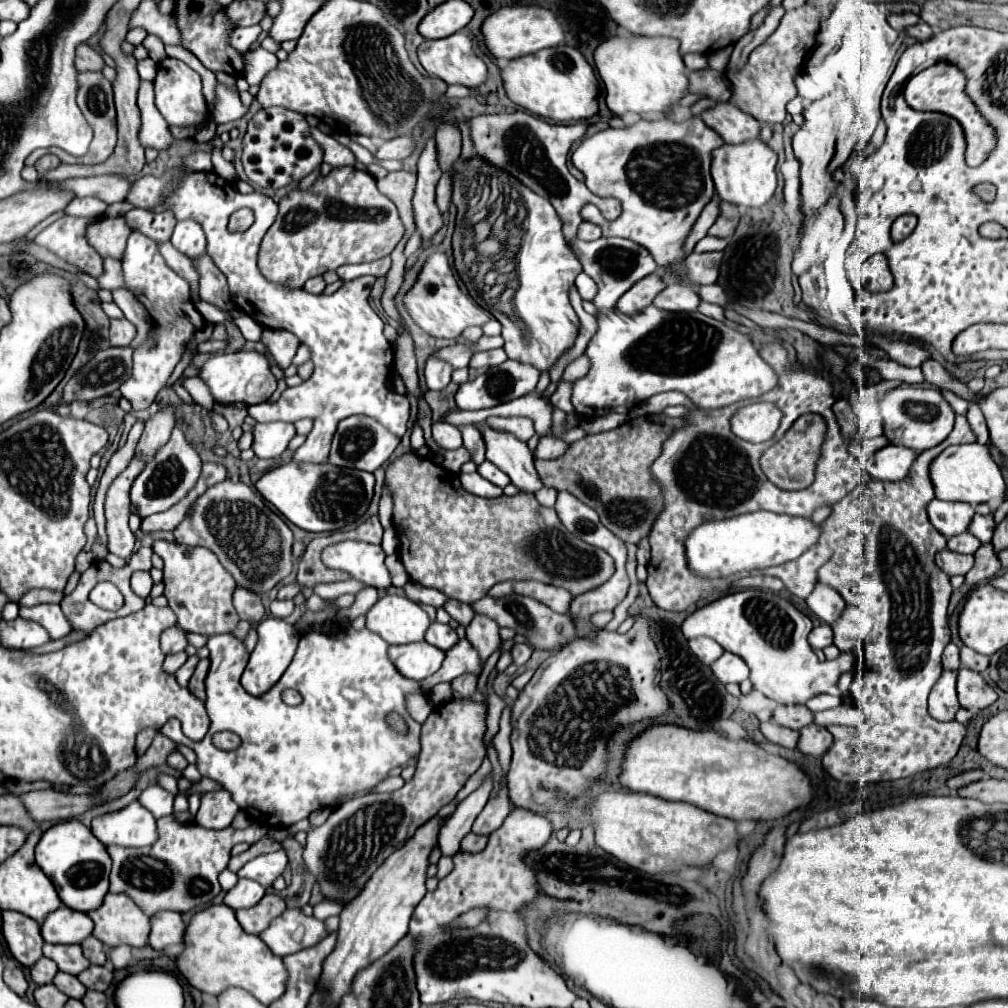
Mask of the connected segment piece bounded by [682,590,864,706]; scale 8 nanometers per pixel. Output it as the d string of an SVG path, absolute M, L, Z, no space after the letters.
M742 590L722 596L682 622L682 634L686 638L708 636L716 640L724 650L740 656L750 668L750 682L770 700L790 706L806 704L812 696L832 694L840 696L838 676L852 670L857 658L864 659L863 643L857 642L850 652L841 652L832 662L818 662L808 644L810 618L798 612L788 600L770 590Z

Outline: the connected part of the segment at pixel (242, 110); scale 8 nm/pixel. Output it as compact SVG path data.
M218 84L216 94L218 94L218 104L216 104L214 112L212 112L212 120L214 120L216 124L234 122L234 120L242 118L242 116L248 112L248 108L240 102L238 92L228 90L228 88L224 88L224 86Z

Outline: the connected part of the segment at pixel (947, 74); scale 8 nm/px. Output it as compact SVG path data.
M934 64L926 70L922 70L920 74L916 74L906 90L904 90L904 96L906 96L906 102L910 108L914 110L920 110L920 112L940 112L940 114L946 114L950 118L954 118L962 130L964 130L964 138L966 138L966 156L968 156L968 164L970 166L978 166L984 162L984 158L992 152L994 148L994 130L984 122L984 118L980 116L980 112L974 108L972 100L966 96L964 92L964 76L958 68L950 66L950 64Z

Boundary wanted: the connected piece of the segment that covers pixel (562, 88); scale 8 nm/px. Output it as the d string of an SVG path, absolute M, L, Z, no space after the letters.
M554 46L514 58L500 70L506 96L528 112L554 122L586 120L598 112L598 80L586 58L572 46Z

